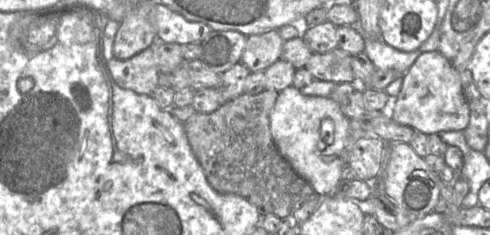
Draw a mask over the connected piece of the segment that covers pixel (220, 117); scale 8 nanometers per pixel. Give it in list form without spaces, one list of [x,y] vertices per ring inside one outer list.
[[[265,89],[264,91],[256,95],[248,95],[246,93],[243,93],[237,98],[221,105],[218,109],[216,109],[212,113],[195,113],[183,125],[184,125],[184,130],[188,138],[188,142],[193,151],[193,154],[195,155],[199,163],[201,164],[208,183],[215,191],[221,194],[236,194],[245,198],[248,202],[250,202],[257,208],[259,214],[262,217],[272,214],[279,217],[280,219],[286,219],[286,218],[291,218],[294,211],[303,202],[305,202],[311,195],[313,195],[315,191],[312,188],[312,186],[304,178],[302,178],[300,175],[298,175],[295,172],[295,170],[291,167],[288,161],[280,154],[280,152],[278,151],[273,141],[273,138],[270,132],[269,116],[275,105],[276,99],[278,97],[278,93],[279,92],[275,90],[267,90],[267,89]]]

